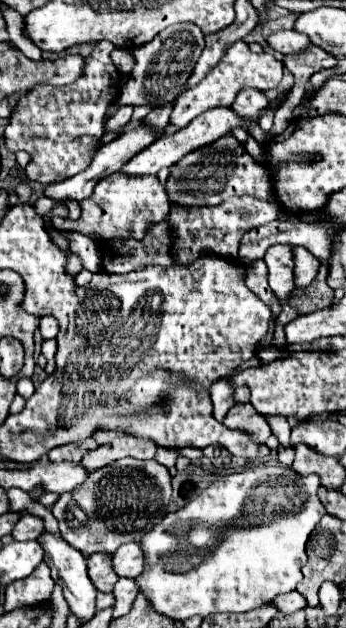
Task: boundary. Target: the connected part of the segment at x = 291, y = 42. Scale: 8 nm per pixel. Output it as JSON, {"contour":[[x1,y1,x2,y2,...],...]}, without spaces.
{"contour":[[276,31,266,39,266,45,284,55,294,55,294,51,302,51,302,47,308,47,310,41,306,39,306,35,298,35,296,31]]}

